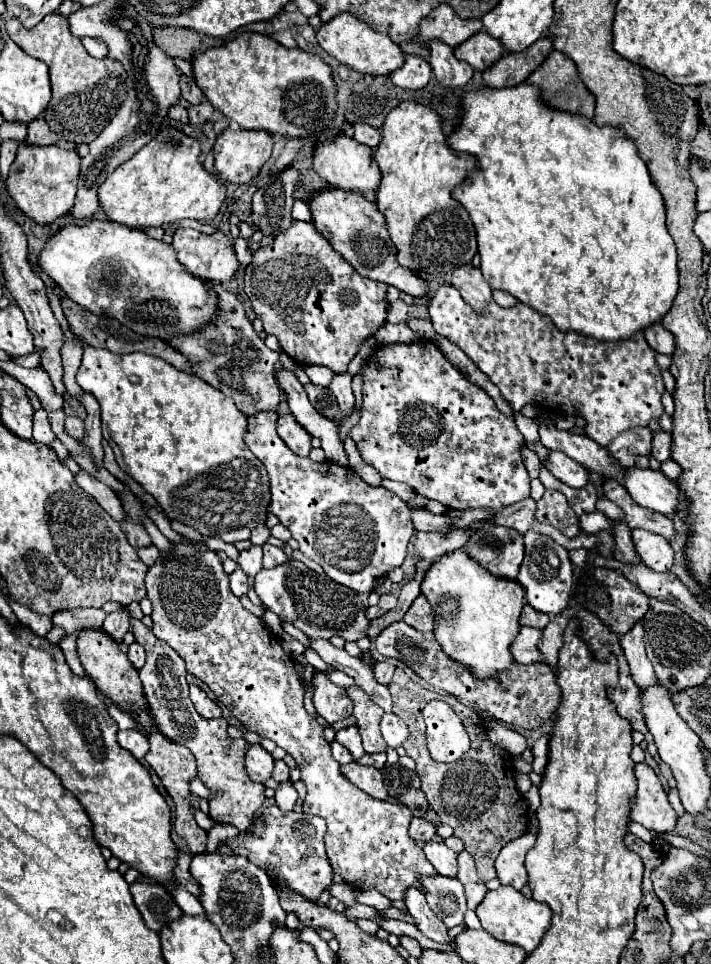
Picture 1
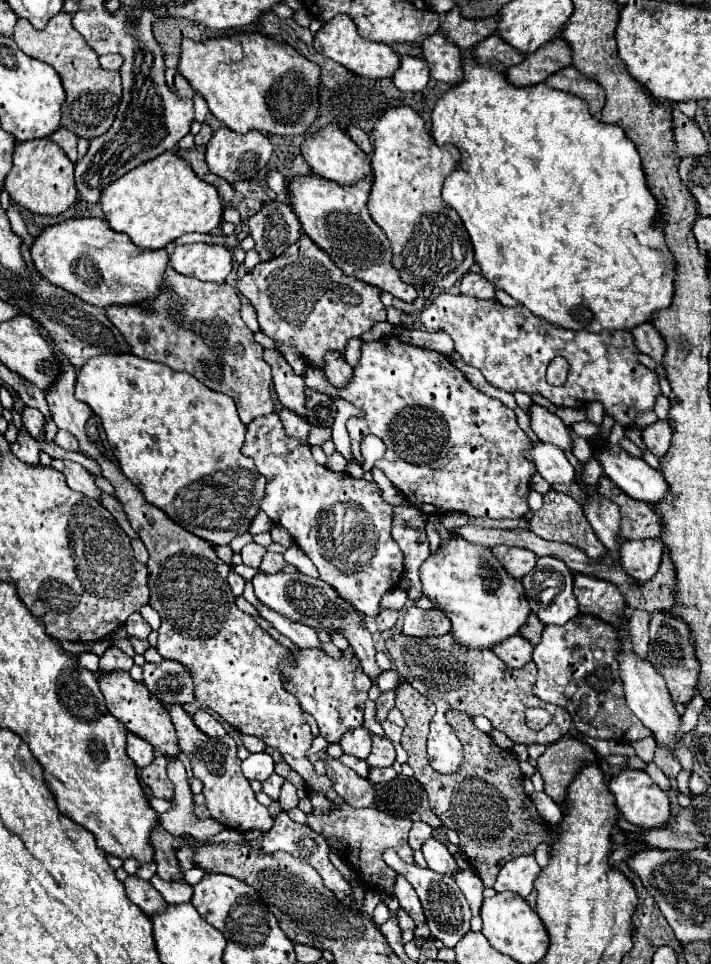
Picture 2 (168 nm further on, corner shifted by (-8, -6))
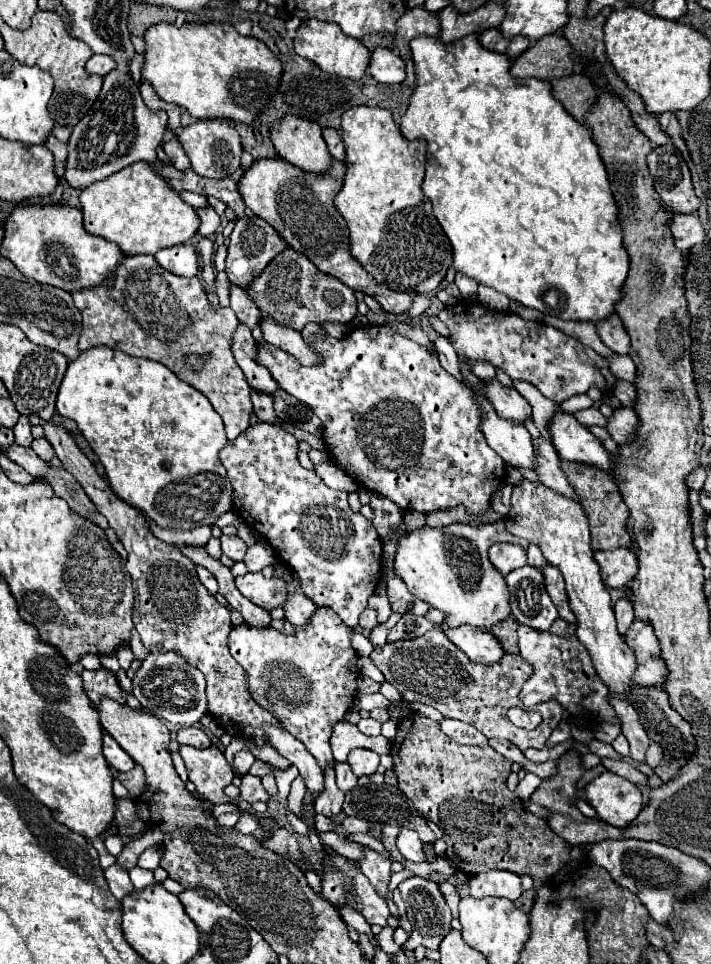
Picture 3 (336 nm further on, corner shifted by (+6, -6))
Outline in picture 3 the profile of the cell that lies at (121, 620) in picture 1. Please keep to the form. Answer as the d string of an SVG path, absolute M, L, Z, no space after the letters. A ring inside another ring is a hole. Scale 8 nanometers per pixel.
M101 668L97 672L83 670L81 678L83 678L83 690L87 692L93 706L99 706L99 702L103 698L111 698L111 700L115 700L119 704L127 704L123 692L121 692L121 686L119 686L113 672L107 672L105 668Z

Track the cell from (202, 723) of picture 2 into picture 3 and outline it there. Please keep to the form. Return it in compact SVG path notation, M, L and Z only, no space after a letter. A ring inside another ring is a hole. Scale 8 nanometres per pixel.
M187 726L187 728L179 728L177 732L177 742L179 744L187 744L193 748L209 748L209 738L201 728L195 726Z

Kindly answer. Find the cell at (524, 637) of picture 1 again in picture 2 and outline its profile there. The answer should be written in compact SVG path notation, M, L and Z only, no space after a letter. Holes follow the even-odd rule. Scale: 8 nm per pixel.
M515 634L511 638L507 638L505 642L497 644L493 648L493 652L511 668L523 668L525 664L529 664L533 658L533 646L531 642L527 642L527 638L523 638L521 634Z

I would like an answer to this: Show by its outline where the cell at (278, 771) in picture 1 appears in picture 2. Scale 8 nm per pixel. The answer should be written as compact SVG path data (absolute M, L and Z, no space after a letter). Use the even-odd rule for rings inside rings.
M271 774L271 776L267 778L267 782L263 782L263 790L265 790L265 794L271 796L273 800L277 800L283 782L285 782L285 778L281 778L279 774Z

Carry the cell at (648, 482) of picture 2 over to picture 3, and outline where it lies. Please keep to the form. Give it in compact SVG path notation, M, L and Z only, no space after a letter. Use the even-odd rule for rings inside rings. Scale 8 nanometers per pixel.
M557 410L549 422L549 434L557 454L563 460L587 462L603 470L609 470L607 450L585 426L581 426L575 420L573 414Z

